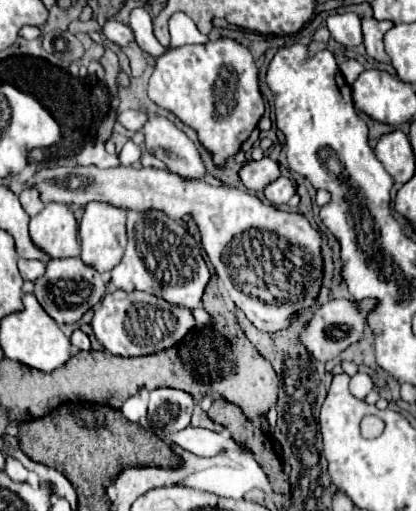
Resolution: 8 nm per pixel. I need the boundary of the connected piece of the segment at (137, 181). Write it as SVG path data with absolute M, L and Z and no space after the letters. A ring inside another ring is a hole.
M39 167L25 183L39 191L43 203L59 201L85 207L91 201L103 201L135 211L159 209L169 217L175 217L175 213L191 213L201 231L201 247L213 263L225 293L263 333L289 327L299 311L317 303L325 269L321 233L301 213L281 211L271 203L265 205L257 195L229 185L211 187L205 181L187 181L165 169ZM257 241L263 241L259 257Z

